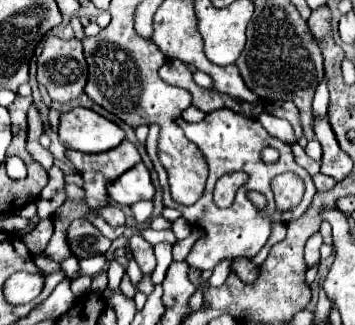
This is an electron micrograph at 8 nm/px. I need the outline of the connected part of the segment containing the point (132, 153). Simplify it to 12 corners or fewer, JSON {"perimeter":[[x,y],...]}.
{"perimeter":[[123,140],[111,152],[67,158],[85,180],[93,210],[107,204],[105,184],[141,162]]}

